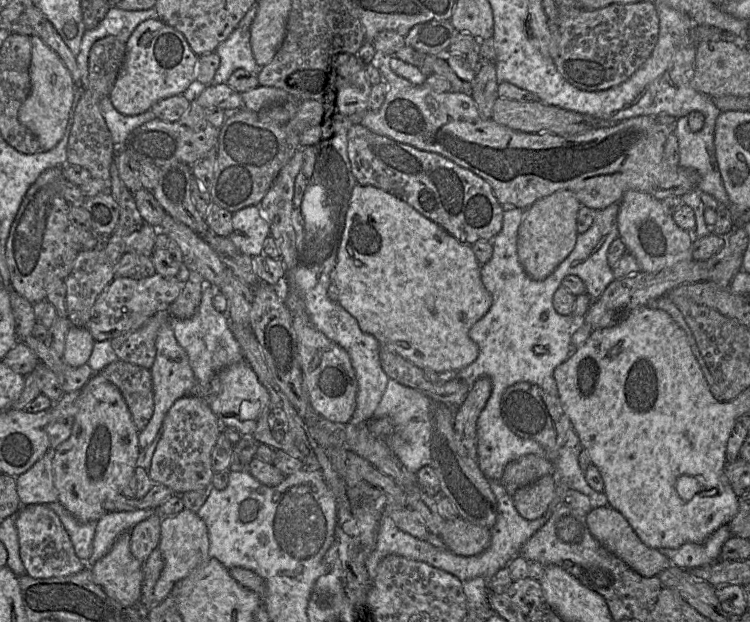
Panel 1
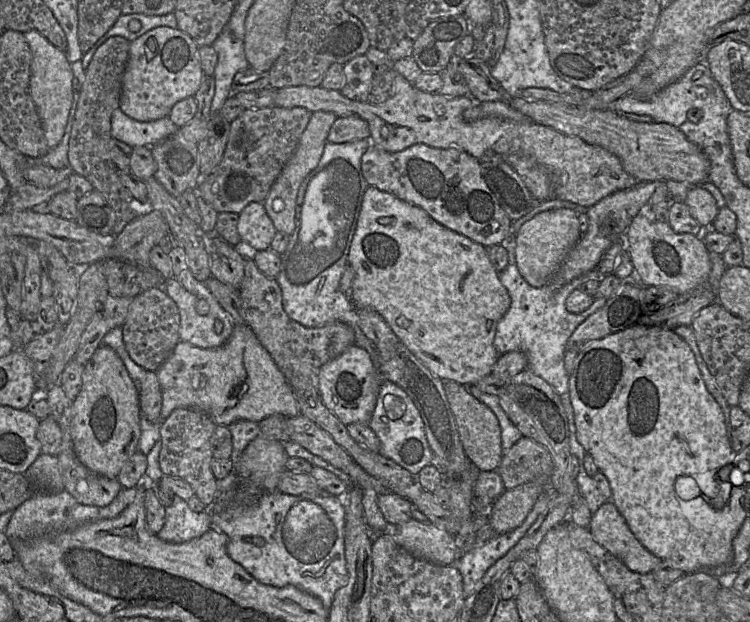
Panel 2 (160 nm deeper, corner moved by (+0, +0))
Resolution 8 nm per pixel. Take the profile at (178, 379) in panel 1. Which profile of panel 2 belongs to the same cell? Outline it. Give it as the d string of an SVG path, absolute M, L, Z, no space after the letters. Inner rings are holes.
M246 324L235 325L229 339L216 348L199 348L180 340L156 374L161 388L161 420L168 418L171 412L177 408L198 409L209 415L216 425L226 427L238 420L259 423L275 414L286 418L299 415L298 404L292 388L268 351Z

